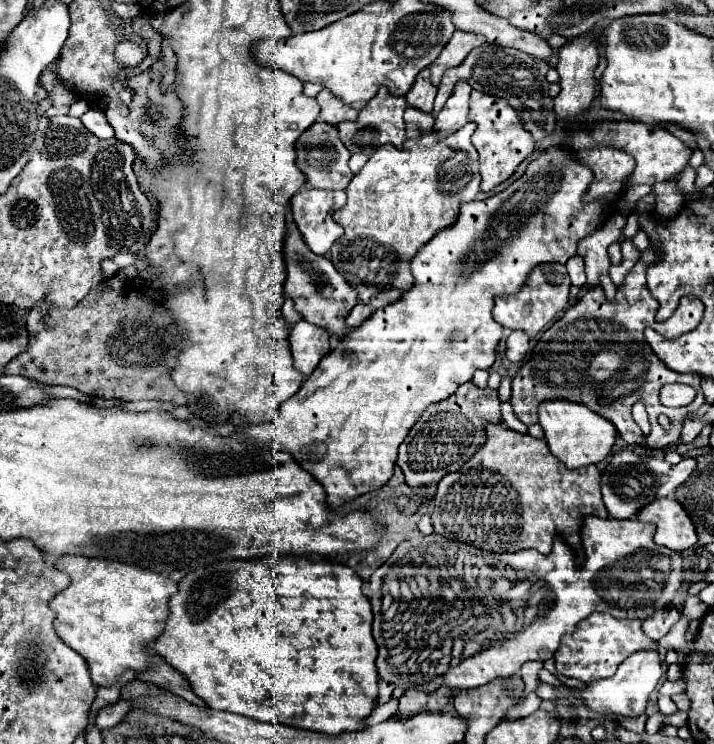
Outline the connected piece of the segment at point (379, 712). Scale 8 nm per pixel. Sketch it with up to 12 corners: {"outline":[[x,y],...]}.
{"outline":[[398,700],[374,708],[366,726],[388,720],[398,708]]}

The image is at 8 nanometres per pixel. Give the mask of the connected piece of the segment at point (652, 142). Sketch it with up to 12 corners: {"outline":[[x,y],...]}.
{"outline":[[596,122],[590,136],[636,160],[624,188],[674,180],[690,148],[642,122]]}

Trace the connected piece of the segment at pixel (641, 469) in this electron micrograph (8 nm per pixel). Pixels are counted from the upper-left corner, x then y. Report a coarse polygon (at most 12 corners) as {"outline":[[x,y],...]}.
{"outline":[[620,450],[602,472],[612,518],[672,496],[696,470]]}

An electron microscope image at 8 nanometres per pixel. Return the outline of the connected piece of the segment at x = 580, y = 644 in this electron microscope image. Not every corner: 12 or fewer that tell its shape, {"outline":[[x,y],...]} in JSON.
{"outline":[[590,614],[554,654],[562,676],[596,682],[658,644],[640,620]]}

